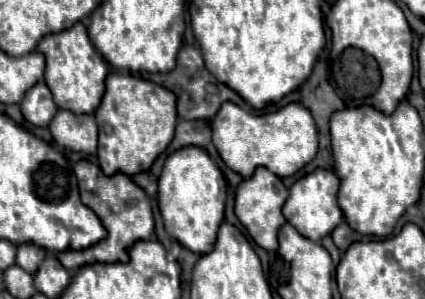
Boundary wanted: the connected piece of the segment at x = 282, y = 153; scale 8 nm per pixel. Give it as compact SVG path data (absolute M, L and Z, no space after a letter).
M224 102L212 120L212 142L224 164L242 178L250 178L258 166L266 166L280 178L286 178L316 156L318 130L310 110L302 104L288 104L266 114L252 114L232 102Z

